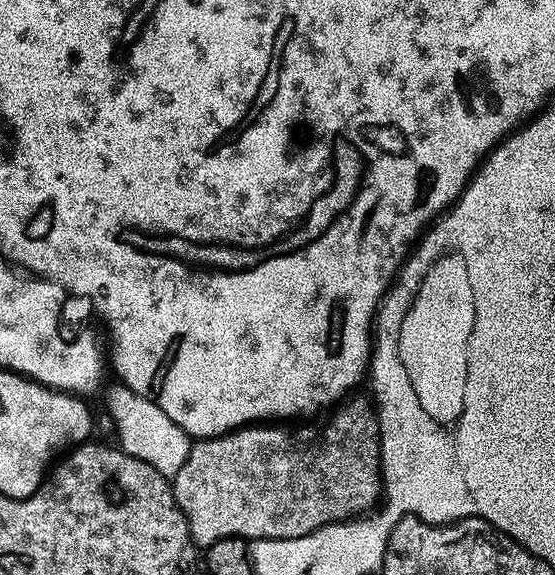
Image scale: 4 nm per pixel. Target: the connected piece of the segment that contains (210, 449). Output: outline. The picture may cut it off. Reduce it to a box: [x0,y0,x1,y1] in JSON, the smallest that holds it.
[170,395,382,550]

